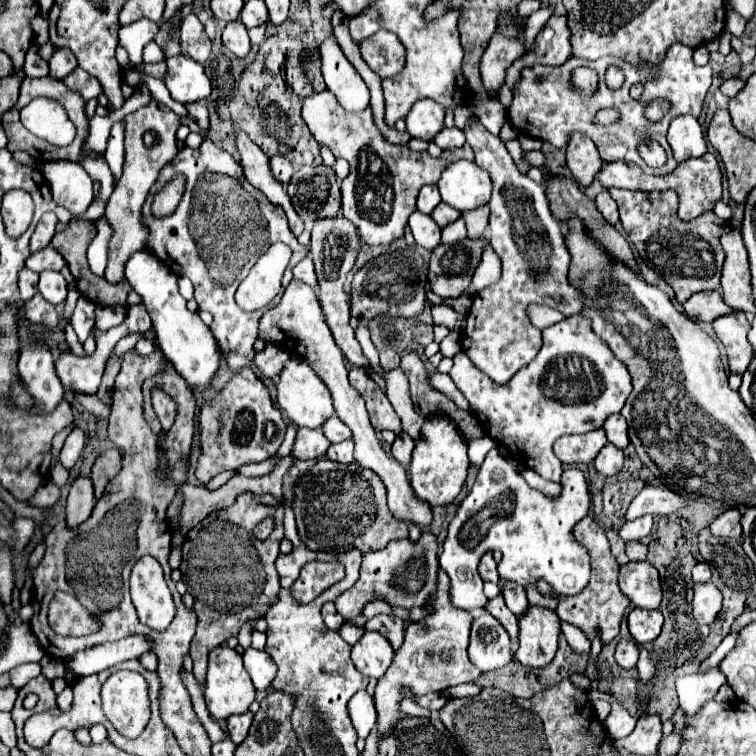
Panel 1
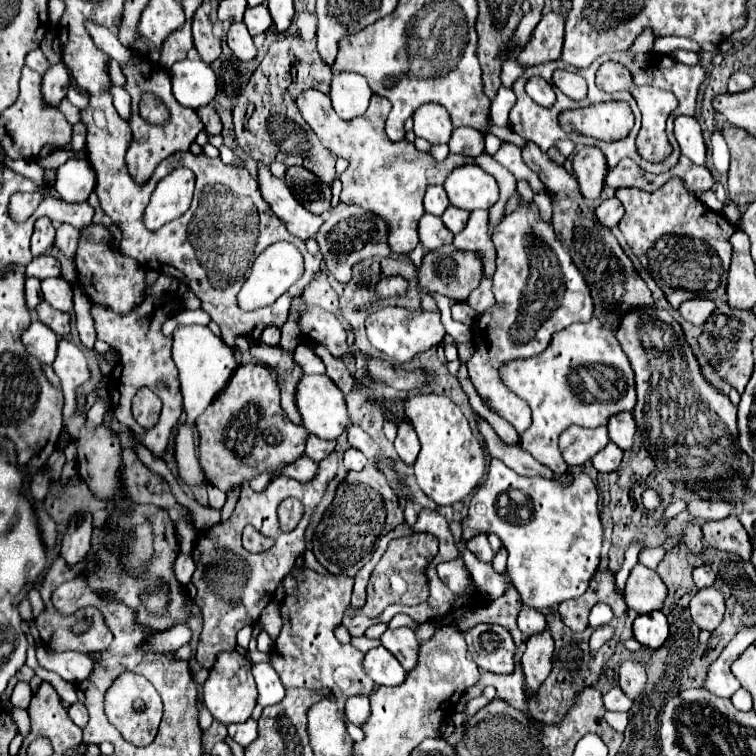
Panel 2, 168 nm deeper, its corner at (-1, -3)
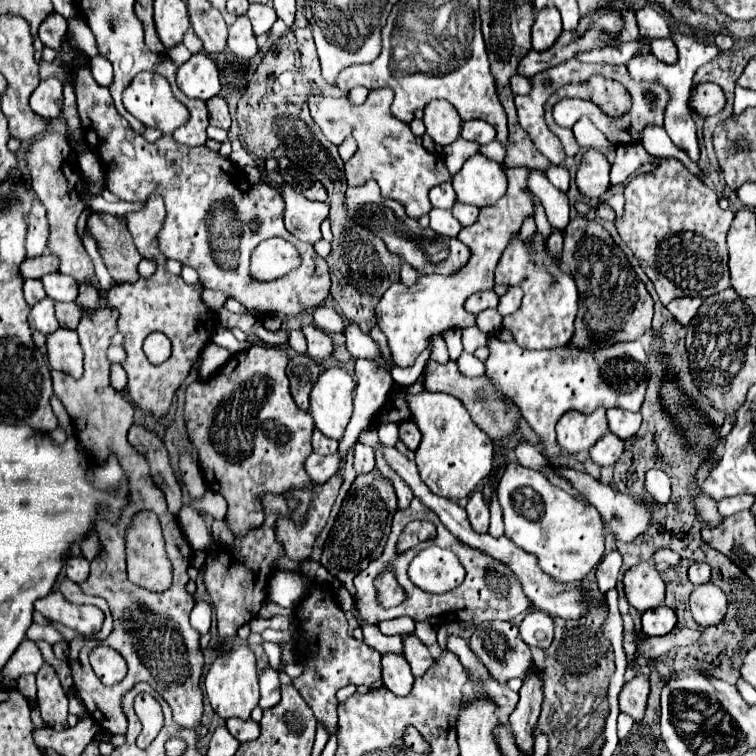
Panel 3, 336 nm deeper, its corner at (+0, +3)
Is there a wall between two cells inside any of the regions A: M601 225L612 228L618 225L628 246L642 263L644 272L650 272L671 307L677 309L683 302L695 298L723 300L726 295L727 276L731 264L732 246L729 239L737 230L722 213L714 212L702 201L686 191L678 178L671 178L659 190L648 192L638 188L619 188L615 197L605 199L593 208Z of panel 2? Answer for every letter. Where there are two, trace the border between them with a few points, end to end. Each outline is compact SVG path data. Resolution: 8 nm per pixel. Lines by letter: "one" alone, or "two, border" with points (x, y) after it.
A: two, border (615, 196), (624, 209), (618, 224)

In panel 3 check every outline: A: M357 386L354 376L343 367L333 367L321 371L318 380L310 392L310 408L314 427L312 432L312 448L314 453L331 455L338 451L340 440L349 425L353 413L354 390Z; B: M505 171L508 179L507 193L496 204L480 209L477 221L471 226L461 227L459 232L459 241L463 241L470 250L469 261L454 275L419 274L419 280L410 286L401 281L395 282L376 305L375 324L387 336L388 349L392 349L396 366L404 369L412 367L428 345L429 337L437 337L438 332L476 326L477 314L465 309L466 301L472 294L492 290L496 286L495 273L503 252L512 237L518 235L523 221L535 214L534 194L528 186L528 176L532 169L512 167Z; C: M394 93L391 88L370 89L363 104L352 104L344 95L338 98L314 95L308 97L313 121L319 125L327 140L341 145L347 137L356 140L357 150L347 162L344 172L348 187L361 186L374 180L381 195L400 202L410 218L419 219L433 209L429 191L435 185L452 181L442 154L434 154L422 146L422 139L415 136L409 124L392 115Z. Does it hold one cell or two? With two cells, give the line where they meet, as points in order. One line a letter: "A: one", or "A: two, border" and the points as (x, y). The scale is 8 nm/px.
A: two, border (315, 428), (327, 435), (339, 441)
B: one
C: one

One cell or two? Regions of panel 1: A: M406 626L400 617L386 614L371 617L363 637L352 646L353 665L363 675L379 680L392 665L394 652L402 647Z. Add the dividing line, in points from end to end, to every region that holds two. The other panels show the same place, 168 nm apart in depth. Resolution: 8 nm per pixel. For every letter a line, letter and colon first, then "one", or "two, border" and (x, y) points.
A: two, border (366, 630), (374, 630), (380, 633), (394, 651)

